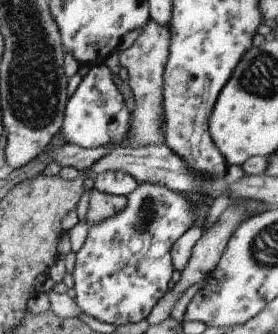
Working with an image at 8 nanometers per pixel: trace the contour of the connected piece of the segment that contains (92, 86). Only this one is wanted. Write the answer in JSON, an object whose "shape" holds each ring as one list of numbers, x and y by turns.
{"shape":[[104,64,93,65,89,71,81,77,81,80,65,103,61,134,66,143,73,143,83,148,103,146,108,139,111,143,117,143,124,139,128,131,127,107,123,98,111,81,111,73]]}

